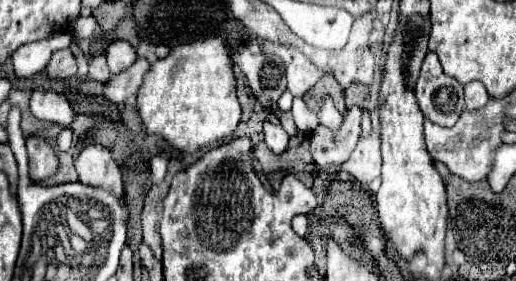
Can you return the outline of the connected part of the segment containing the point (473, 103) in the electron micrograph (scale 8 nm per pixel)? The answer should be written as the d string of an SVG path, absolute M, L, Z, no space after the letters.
M471 81L471 83L465 85L463 99L465 99L465 109L473 111L473 109L481 109L483 105L487 105L489 95L487 95L487 91L485 91L485 87L481 83Z

